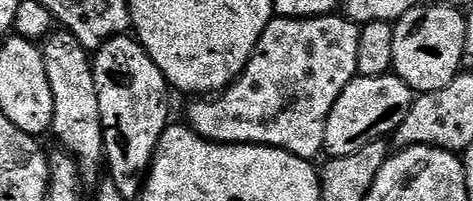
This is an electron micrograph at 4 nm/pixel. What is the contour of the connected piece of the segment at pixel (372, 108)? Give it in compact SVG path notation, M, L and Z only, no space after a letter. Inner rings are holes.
M396 74L367 78L358 76L339 94L339 102L331 110L327 118L327 134L325 135L325 152L330 157L355 154L355 150L363 150L376 140L392 137L397 127L407 118L415 99L413 89Z

